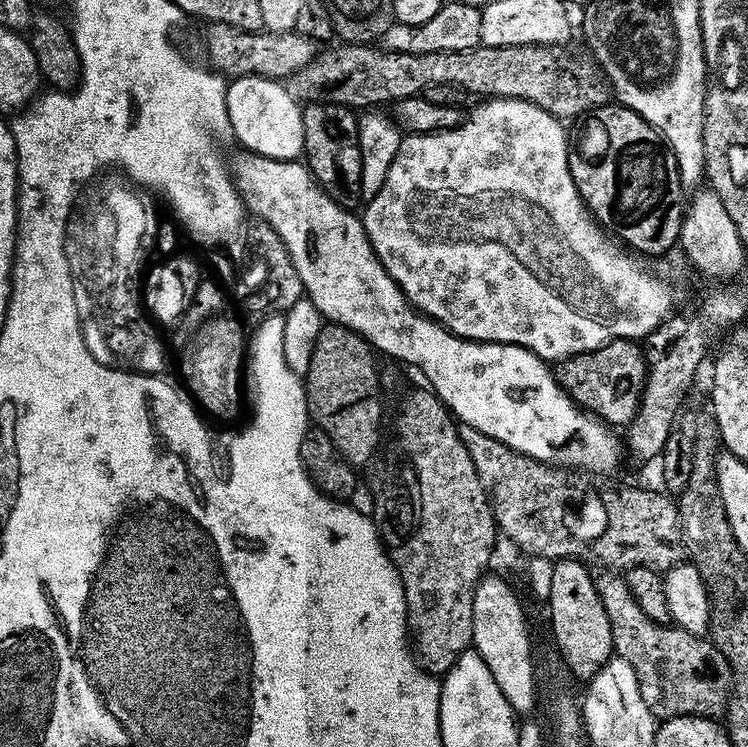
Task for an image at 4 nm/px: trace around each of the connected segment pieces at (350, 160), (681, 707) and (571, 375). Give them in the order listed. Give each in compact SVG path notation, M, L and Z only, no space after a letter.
M312 102L303 109L304 114L304 151L302 153L303 159L308 165L308 171L311 172L312 177L317 180L325 189L327 189L328 197L334 202L338 202L342 207L352 210L357 206L356 203L361 203L362 197L360 195L360 175L362 174L362 154L358 146L358 138L356 137L356 122L358 119L357 113L353 109L346 108L342 104L322 104L319 102Z
M612 570L601 571L601 576L595 577L596 589L598 594L602 598L602 606L606 606L606 618L610 618L610 634L612 635L612 647L615 655L624 659L634 668L634 673L637 674L638 686L641 691L642 698L645 700L646 706L649 707L650 712L654 714L657 720L665 721L670 717L680 716L700 716L716 718L721 715L728 707L728 696L732 693L732 671L730 666L726 662L726 658L722 658L722 654L718 651L715 644L712 643L711 639L701 638L690 634L686 630L675 626L669 626L668 624L659 624L654 622L650 618L646 618L646 614L642 614L642 606L638 606L638 602L634 602L634 594L630 594L630 590L626 586L623 575L617 574Z
M611 340L598 350L572 356L569 360L559 361L554 372L557 382L572 397L580 409L590 412L609 426L627 426L640 412L640 400L643 397L644 382L648 379L648 362L644 359L643 347L634 340Z

